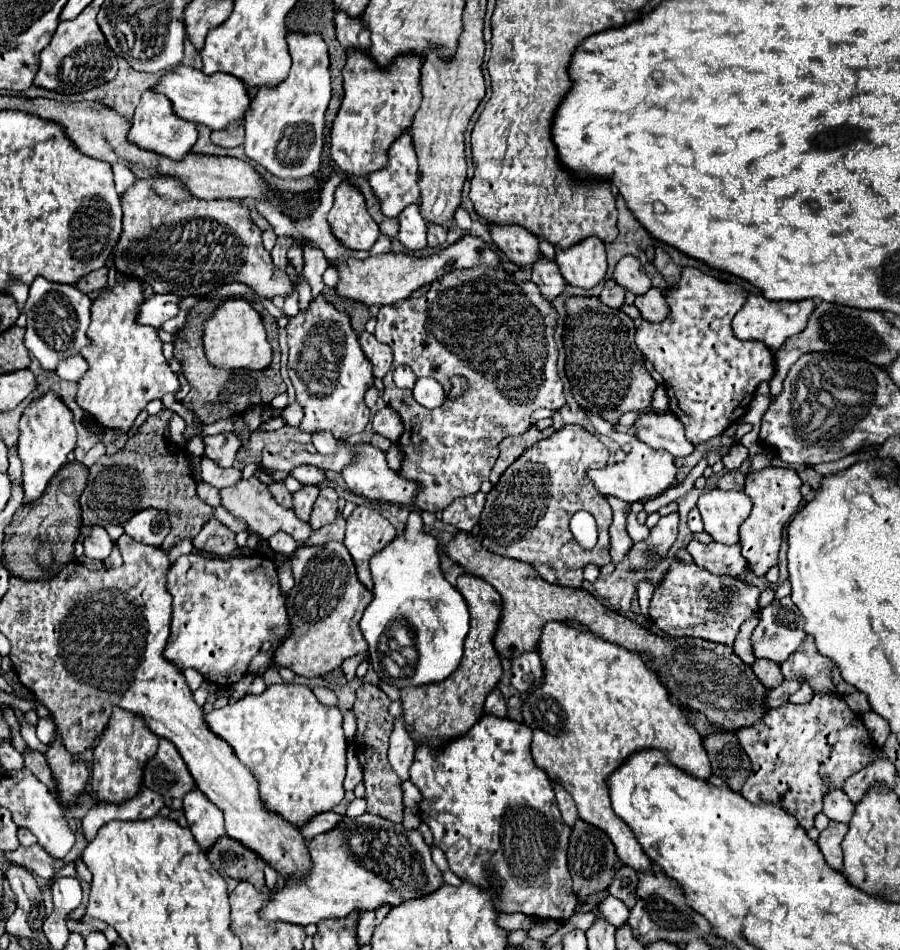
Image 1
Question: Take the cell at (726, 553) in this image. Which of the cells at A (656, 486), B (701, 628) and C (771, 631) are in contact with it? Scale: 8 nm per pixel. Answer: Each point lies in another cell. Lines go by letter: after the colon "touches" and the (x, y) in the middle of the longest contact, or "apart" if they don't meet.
A: apart
B: touches (715, 573)
C: apart

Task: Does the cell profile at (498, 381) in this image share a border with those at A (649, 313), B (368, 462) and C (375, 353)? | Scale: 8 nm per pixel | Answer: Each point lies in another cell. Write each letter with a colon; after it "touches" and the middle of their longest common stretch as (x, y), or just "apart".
A: apart
B: touches (411, 479)
C: touches (391, 350)

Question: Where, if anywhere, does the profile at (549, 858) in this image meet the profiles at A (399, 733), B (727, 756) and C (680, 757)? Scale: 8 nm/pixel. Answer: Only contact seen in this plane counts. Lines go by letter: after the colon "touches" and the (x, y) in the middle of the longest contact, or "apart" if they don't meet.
A: touches (412, 762)
B: apart
C: touches (532, 754)

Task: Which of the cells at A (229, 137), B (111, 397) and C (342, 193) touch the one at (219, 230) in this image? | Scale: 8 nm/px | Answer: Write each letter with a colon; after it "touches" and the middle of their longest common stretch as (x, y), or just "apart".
A: apart
B: touches (134, 276)
C: apart

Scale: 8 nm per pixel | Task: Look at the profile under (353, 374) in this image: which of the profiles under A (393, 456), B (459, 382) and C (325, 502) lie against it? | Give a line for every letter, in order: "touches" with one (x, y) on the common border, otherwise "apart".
A: apart
B: apart
C: apart

